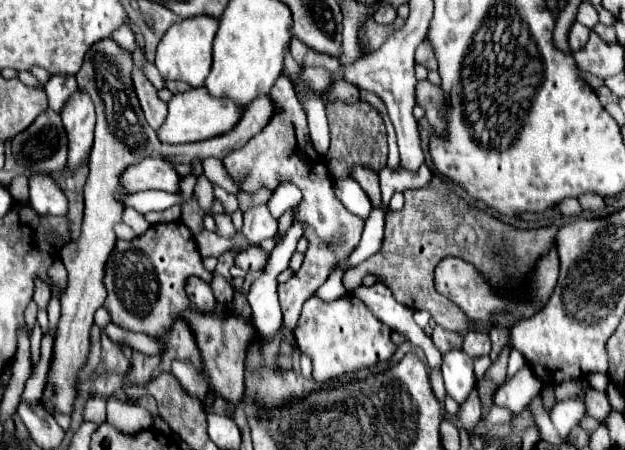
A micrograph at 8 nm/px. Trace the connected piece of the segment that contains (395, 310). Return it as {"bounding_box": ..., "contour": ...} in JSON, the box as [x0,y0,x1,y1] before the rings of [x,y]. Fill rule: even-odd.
{"bounding_box":[353,284,441,372],"contour":[[[373,284],[371,288],[357,288],[353,294],[357,294],[381,322],[385,322],[391,330],[405,334],[411,344],[419,346],[425,352],[429,360],[429,372],[441,370],[441,352],[433,346],[431,338],[415,324],[413,310],[399,304],[393,298],[391,290],[387,290],[383,284]]]}

